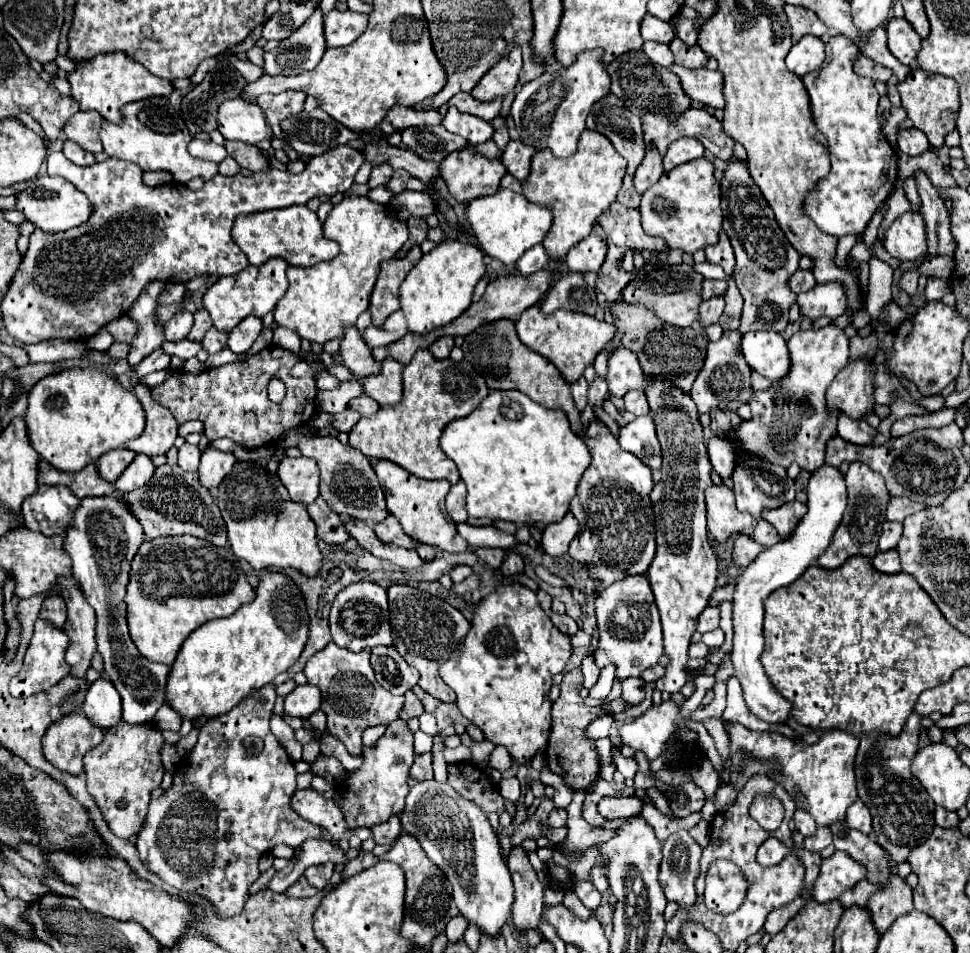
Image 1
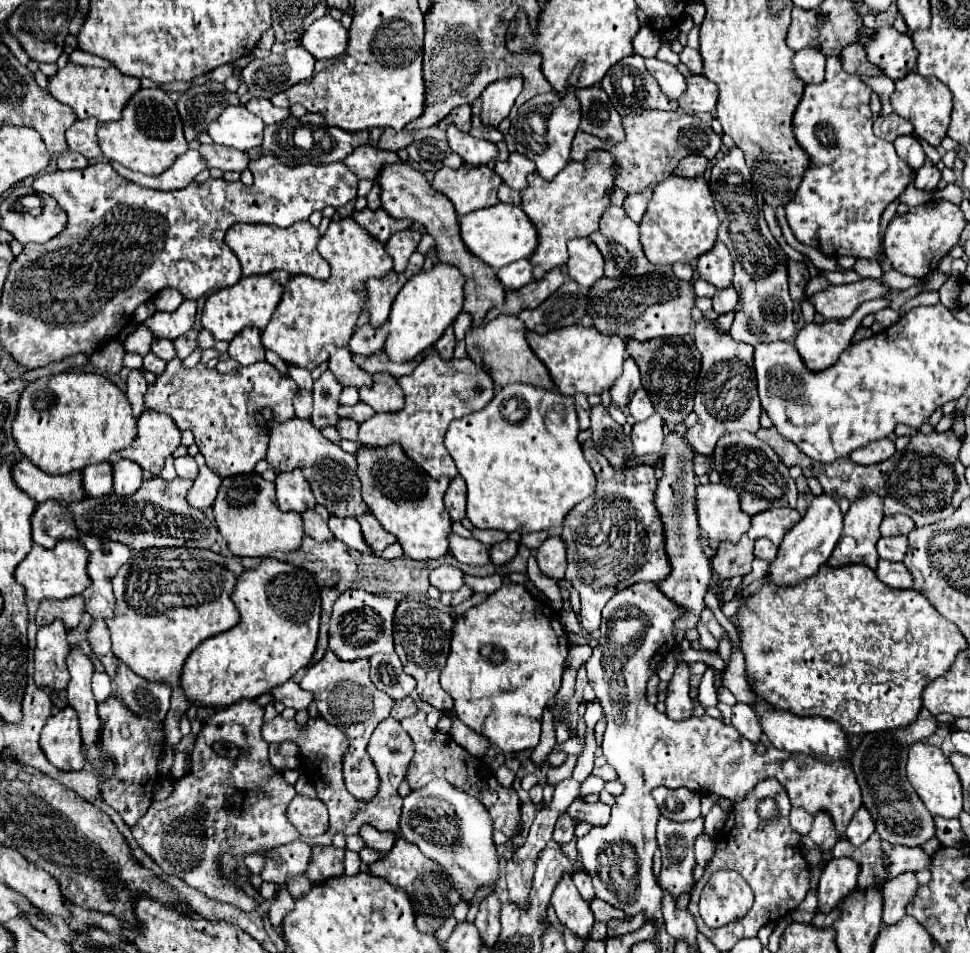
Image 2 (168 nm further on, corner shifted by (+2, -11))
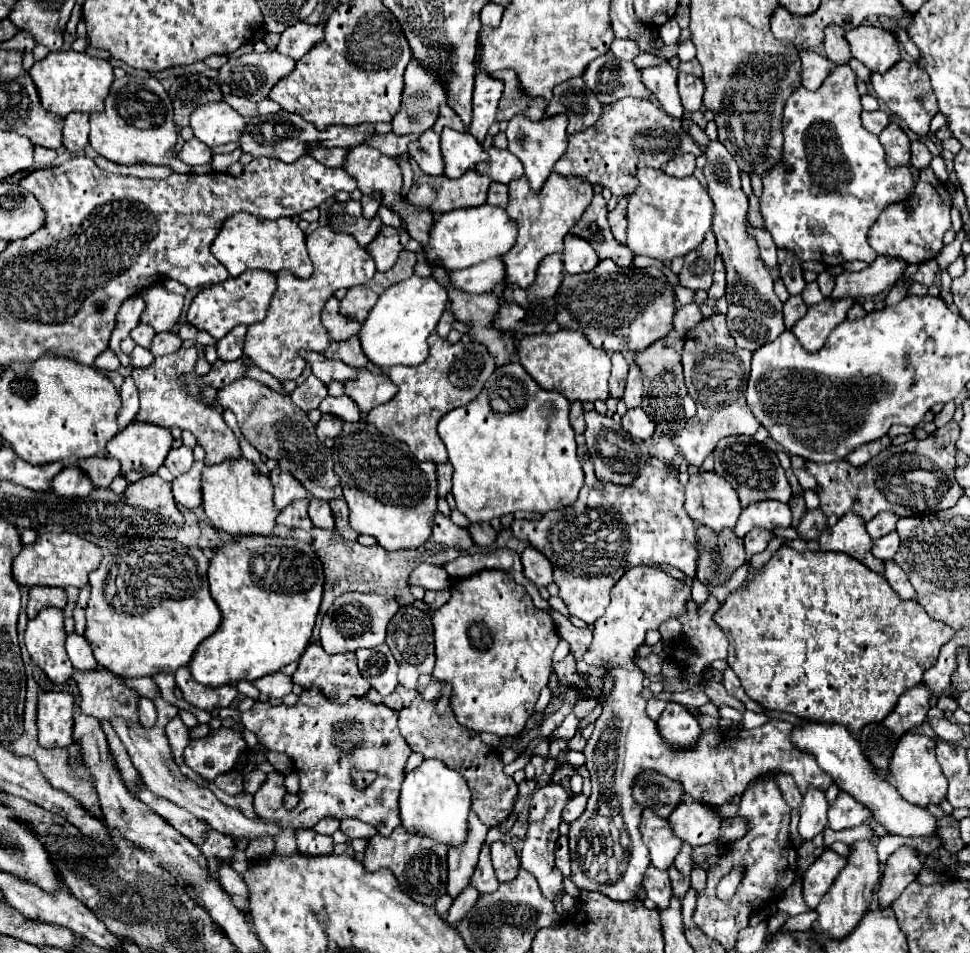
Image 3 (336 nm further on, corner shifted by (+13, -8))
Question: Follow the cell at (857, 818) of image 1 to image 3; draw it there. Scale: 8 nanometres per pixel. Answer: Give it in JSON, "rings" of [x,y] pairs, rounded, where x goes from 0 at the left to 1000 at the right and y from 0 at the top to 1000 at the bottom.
{"rings":[[[864,831],[864,837],[856,844],[854,850],[854,867],[858,871],[870,871],[887,867],[897,858],[897,848],[891,844],[885,844],[880,835],[872,835],[872,831]]]}

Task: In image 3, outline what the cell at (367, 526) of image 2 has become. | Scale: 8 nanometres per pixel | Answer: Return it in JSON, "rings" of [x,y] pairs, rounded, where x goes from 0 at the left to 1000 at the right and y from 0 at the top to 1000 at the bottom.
{"rings":[[[346,523],[346,525],[340,525],[340,533],[342,533],[342,539],[344,539],[344,546],[346,546],[346,556],[351,558],[351,562],[355,567],[369,567],[369,558],[365,558],[361,554],[361,537],[359,537],[359,529],[355,523]]]}

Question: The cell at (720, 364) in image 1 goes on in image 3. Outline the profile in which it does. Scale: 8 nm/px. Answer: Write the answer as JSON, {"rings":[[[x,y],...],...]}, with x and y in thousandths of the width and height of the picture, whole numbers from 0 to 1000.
{"rings":[[[734,329],[726,334],[718,344],[707,350],[703,384],[705,399],[711,418],[718,422],[718,437],[709,441],[705,451],[695,458],[699,472],[705,476],[709,487],[722,489],[730,476],[738,470],[742,460],[769,455],[775,458],[784,443],[777,439],[773,428],[769,426],[767,409],[773,392],[773,367],[765,367],[759,363],[757,355],[748,344],[746,329]]]}

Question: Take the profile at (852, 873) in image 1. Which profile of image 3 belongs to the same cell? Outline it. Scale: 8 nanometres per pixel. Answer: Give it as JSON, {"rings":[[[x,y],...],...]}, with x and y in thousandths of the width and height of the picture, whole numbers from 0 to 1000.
{"rings":[[[849,892],[833,911],[829,919],[829,944],[835,955],[841,955],[845,942],[852,938],[852,934],[858,930],[870,909],[872,900],[868,900],[860,892]]]}

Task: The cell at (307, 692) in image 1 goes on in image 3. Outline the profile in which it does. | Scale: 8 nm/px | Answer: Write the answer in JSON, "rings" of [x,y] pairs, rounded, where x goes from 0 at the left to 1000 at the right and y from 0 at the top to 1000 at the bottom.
{"rings":[[[282,705],[282,709],[270,709],[270,714],[264,714],[262,720],[276,732],[293,732],[301,726],[301,711],[291,705]]]}

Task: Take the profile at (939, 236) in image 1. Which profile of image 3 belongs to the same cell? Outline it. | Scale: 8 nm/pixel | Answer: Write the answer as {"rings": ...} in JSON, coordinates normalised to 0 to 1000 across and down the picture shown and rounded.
{"rings":[[[942,147],[940,149],[940,174],[944,178],[951,178],[951,176],[957,176],[959,174],[959,168],[961,168],[961,162],[959,157],[948,149],[948,147]]]}

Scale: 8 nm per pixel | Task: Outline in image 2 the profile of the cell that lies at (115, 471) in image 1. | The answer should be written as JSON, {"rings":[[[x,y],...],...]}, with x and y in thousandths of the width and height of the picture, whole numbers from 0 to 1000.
{"rings":[[[100,486],[92,488],[86,492],[86,513],[90,522],[102,522],[102,519],[112,519],[116,513],[116,496],[114,496],[114,486]]]}

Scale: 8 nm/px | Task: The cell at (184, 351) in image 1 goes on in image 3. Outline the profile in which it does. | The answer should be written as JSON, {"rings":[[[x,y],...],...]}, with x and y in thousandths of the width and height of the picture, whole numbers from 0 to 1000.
{"rings":[[[153,340],[140,342],[140,344],[134,348],[136,357],[140,357],[140,361],[142,361],[142,363],[146,363],[146,365],[155,365],[159,350],[161,350],[161,348],[159,348],[159,344],[155,344]]]}

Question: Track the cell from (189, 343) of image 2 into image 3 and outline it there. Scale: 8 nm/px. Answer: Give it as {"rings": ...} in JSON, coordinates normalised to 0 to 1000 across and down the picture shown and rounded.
{"rings":[[[165,348],[159,353],[155,369],[159,369],[159,374],[171,374],[181,369],[186,363],[188,363],[188,357],[179,348]]]}

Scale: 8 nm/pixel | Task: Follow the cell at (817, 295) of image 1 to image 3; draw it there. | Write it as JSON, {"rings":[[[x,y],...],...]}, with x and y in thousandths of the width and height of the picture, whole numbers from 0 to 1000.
{"rings":[[[905,269],[889,285],[868,285],[866,290],[862,290],[862,298],[856,313],[858,315],[899,313],[911,306],[915,300],[922,300],[928,294],[932,281],[934,277],[928,273]]]}

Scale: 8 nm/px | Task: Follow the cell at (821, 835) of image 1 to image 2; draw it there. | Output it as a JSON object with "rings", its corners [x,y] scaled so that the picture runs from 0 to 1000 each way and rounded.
{"rings":[[[844,851],[840,855],[838,870],[834,872],[834,878],[842,885],[842,889],[846,893],[857,893],[859,891],[859,887],[863,885],[863,872],[861,872],[861,864],[859,864],[855,853]]]}

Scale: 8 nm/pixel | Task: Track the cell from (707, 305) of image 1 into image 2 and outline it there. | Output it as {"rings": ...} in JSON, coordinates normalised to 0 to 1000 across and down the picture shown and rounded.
{"rings":[[[756,299],[743,303],[743,305],[739,305],[739,307],[735,310],[735,324],[737,324],[741,331],[745,331],[745,328],[749,328],[749,326],[756,326],[758,320],[760,320],[760,305],[756,303]]]}

